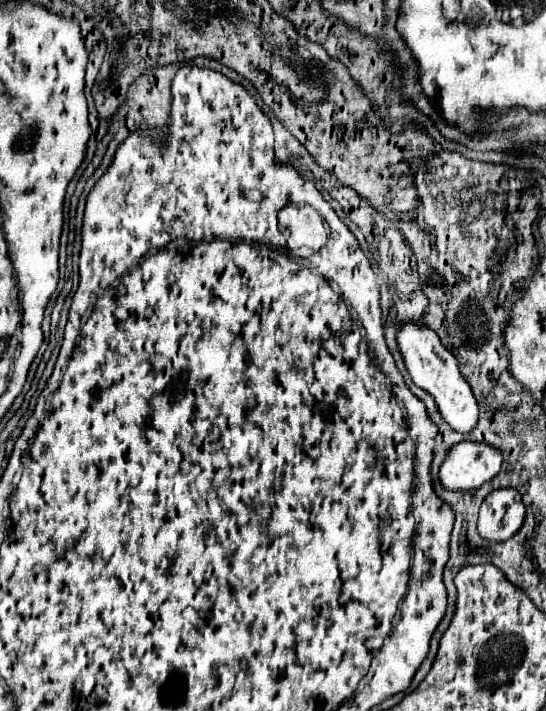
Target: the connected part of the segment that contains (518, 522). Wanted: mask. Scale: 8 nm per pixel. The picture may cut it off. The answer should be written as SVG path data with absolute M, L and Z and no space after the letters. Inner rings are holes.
M496 489L492 491L478 517L478 533L488 541L506 541L516 535L526 519L526 505L516 489Z

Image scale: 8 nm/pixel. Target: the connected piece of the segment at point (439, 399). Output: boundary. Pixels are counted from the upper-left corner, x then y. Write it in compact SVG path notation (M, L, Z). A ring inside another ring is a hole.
M416 323L402 325L398 333L398 345L402 349L406 367L414 383L434 397L444 421L458 433L470 433L478 425L478 403L472 395L470 385L466 383L466 379L462 377L458 369L456 357L440 343L438 335L432 329L424 325L416 325Z

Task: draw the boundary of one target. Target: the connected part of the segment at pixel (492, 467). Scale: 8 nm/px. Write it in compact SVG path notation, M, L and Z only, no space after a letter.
M462 441L448 451L440 481L448 491L474 491L488 483L502 467L502 453L492 445Z

